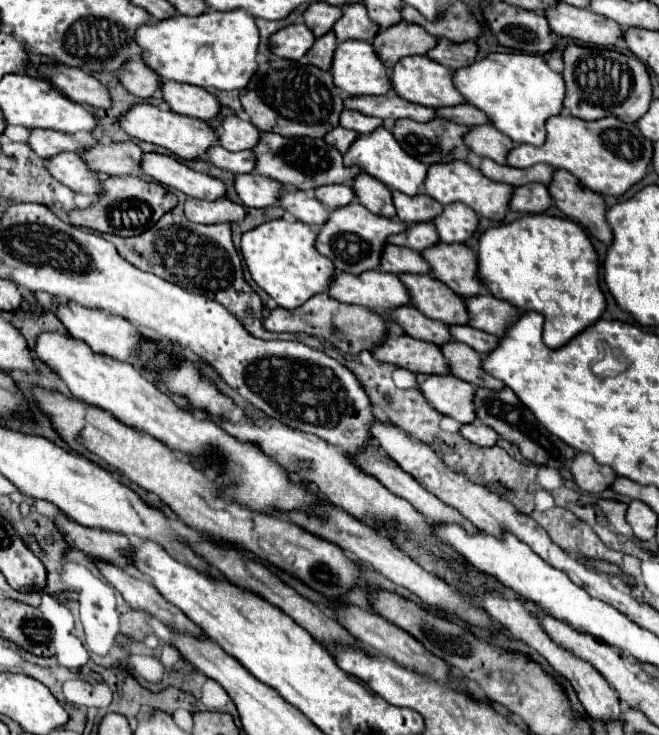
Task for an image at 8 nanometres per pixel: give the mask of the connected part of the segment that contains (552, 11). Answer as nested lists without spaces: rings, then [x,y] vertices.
[[[555,2],[545,8],[543,16],[557,36],[581,40],[583,44],[615,46],[623,36],[623,30],[615,22],[591,12],[589,8],[575,8],[565,2]]]

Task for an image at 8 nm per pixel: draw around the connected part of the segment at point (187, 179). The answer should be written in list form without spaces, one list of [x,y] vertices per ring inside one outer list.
[[[145,152],[139,166],[145,174],[153,176],[155,182],[173,186],[181,190],[185,196],[201,198],[201,200],[215,200],[225,196],[225,184],[221,180],[209,174],[201,174],[173,156]]]

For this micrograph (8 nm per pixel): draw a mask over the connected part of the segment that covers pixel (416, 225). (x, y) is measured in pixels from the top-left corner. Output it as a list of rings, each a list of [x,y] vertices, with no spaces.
[[[413,222],[413,224],[407,224],[405,232],[389,236],[387,242],[421,252],[427,246],[437,244],[439,236],[437,236],[437,230],[435,230],[435,226],[431,222]]]

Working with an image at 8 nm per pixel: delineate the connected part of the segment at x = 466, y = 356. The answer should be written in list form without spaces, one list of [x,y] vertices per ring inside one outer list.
[[[449,340],[449,342],[441,344],[439,348],[441,348],[453,376],[467,380],[471,384],[477,384],[477,386],[489,386],[489,384],[485,384],[487,374],[483,370],[479,370],[481,356],[475,350],[471,350],[467,344],[461,344],[455,340]]]

